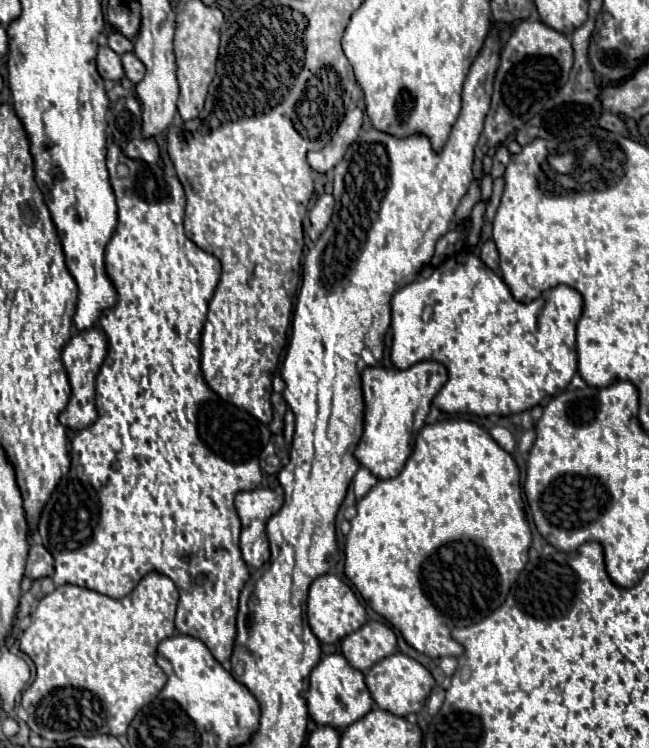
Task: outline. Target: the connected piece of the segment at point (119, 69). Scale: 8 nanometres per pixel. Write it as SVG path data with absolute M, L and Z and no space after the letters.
M107 45L99 47L99 55L97 55L97 69L101 73L103 79L113 79L119 81L125 73L123 73L123 65L121 65L121 57Z

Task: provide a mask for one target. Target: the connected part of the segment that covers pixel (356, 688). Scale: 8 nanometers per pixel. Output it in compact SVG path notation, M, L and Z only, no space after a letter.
M327 655L323 657L317 667L311 671L311 687L305 695L309 705L309 715L317 725L329 725L333 729L345 729L363 715L367 715L373 707L371 693L365 685L363 673L357 671L347 663L343 655Z

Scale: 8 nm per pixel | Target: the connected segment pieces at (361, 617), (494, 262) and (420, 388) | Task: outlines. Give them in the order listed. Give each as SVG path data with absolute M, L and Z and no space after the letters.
M327 573L327 575L317 577L311 583L311 587L309 587L307 619L309 619L309 625L311 625L313 635L321 643L337 643L345 635L357 631L367 621L367 613L365 613L363 605L359 603L359 599L355 597L355 593L351 591L351 587L345 585L337 575L329 575Z
M485 241L481 247L481 261L491 269L491 271L499 271L499 253L493 241Z
M421 361L405 371L367 367L361 379L365 397L365 431L353 455L377 479L391 479L401 473L409 459L417 431L429 415L431 401L447 381L447 369L437 361Z

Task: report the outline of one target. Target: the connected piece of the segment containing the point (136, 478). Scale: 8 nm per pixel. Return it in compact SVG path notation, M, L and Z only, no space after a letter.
M111 143L107 149L107 165L109 165L109 175L111 175L111 185L113 185L113 191L117 197L119 219L117 219L117 229L115 229L115 233L113 233L113 237L105 249L105 265L107 265L107 275L117 289L119 301L113 309L105 311L99 319L99 327L107 335L107 343L109 343L109 349L107 349L109 353L107 353L107 357L101 365L101 371L96 377L95 406L97 413L99 413L99 419L91 427L79 431L73 437L73 441L71 441L71 469L69 469L67 481L79 481L79 483L59 483L55 487L55 491L51 493L51 499L47 501L47 505L41 511L39 535L43 539L45 549L55 559L55 573L51 577L55 585L71 583L71 585L93 589L93 591L107 595L107 597L113 597L113 599L121 599L133 591L133 587L141 581L141 577L145 577L145 573L159 571L163 575L167 575L171 581L175 581L177 589L181 587L181 599L179 599L179 609L177 609L177 617L175 617L175 627L179 629L179 633L201 639L209 647L209 651L213 653L213 657L219 663L225 663L231 657L236 638L237 599L239 599L239 593L241 593L245 581L249 579L249 567L245 565L245 561L241 557L241 549L239 549L241 523L239 523L239 515L235 511L233 499L239 491L257 489L257 485L261 483L261 477L263 477L263 471L259 467L259 455L263 449L261 429L259 429L259 421L253 415L249 415L247 411L237 411L233 405L221 401L219 395L207 387L203 373L201 373L201 363L199 363L201 331L203 331L205 317L207 317L207 305L209 305L213 291L215 291L219 277L221 277L221 263L215 255L199 249L183 231L185 191L181 187L181 181L173 173L165 173L165 169L161 169L159 165L149 165L149 163L145 165L141 161L129 159L121 151L121 147L115 143Z

